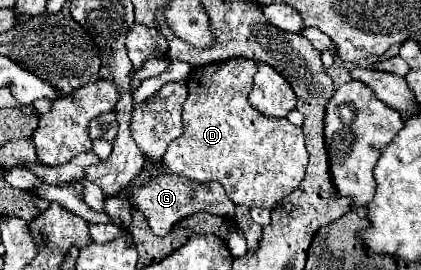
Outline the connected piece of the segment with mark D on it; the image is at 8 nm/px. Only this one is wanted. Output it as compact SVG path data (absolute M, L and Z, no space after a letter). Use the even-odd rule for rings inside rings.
M230 58L208 66L194 68L188 78L188 98L182 106L184 134L170 142L166 154L160 160L158 172L186 176L196 182L220 182L234 204L274 208L274 204L296 190L304 178L308 152L304 146L304 134L300 126L290 124L286 118L270 118L254 110L248 102L248 94L253 88L253 78L258 70L258 62L250 58Z

